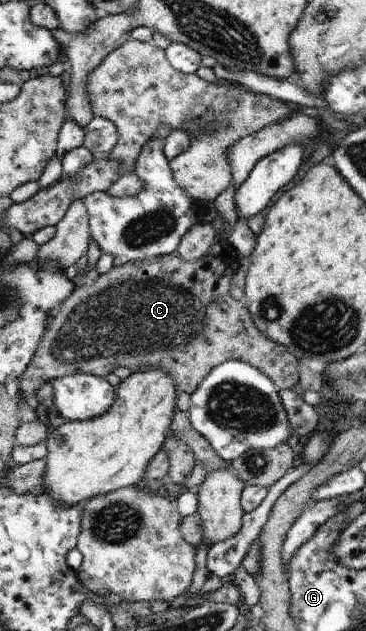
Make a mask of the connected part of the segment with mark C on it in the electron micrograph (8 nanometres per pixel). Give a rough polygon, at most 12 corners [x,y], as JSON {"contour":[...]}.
{"contour":[[238,251],[126,261],[55,309],[18,378],[161,368],[192,394],[298,359],[230,294]]}

